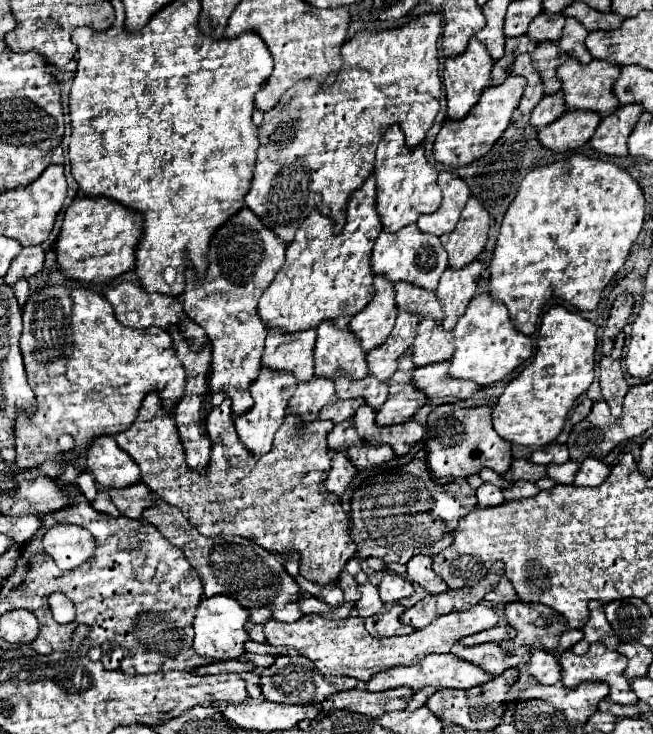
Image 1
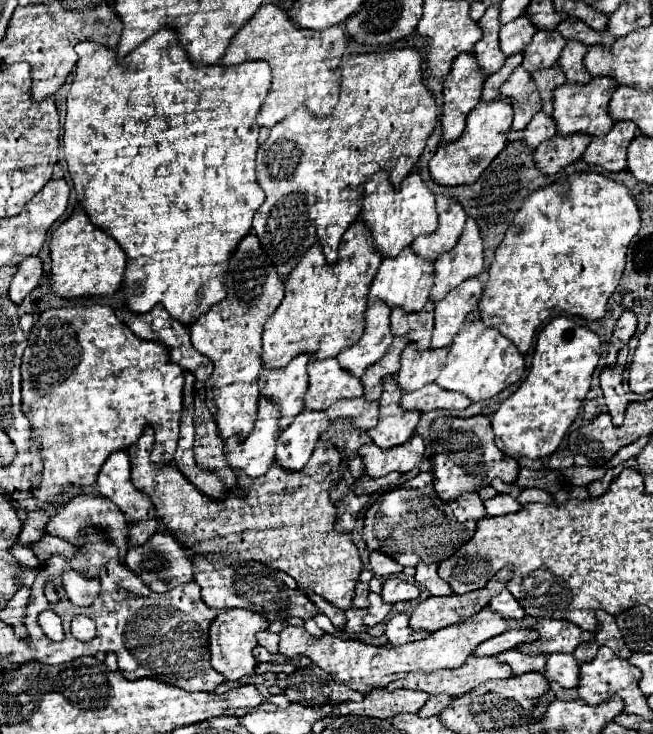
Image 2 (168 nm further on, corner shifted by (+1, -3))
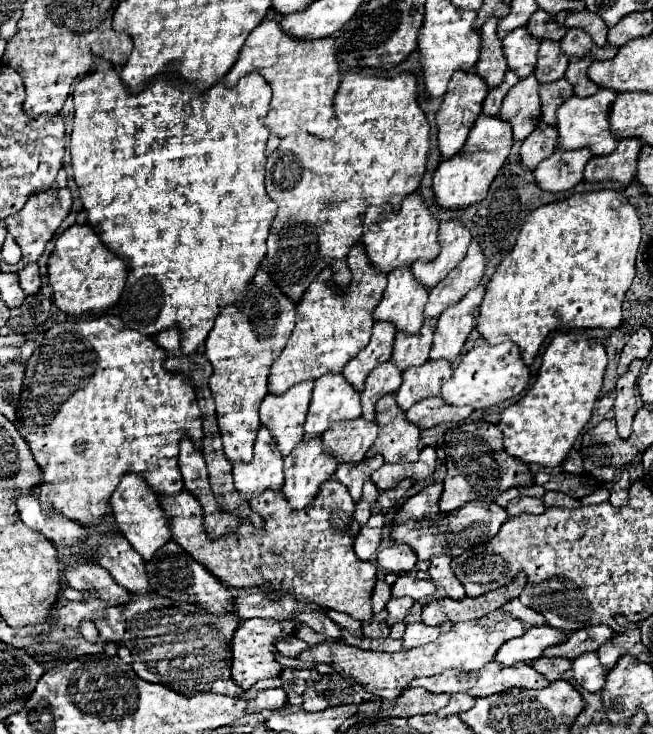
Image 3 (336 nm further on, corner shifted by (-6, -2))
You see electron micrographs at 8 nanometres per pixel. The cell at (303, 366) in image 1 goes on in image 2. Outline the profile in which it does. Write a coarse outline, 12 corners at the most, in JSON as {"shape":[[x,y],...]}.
{"shape":[[307,355],[263,369],[261,397],[279,411],[279,433],[303,411]]}

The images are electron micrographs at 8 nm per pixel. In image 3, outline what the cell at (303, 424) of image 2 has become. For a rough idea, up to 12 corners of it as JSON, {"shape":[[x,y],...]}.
{"shape":[[320,436],[300,440],[284,458],[292,508],[312,502],[338,462]]}

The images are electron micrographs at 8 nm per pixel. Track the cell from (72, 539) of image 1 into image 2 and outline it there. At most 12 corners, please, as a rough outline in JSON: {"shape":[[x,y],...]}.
{"shape":[[67,571],[63,587],[69,601],[87,607],[101,591],[97,579]]}

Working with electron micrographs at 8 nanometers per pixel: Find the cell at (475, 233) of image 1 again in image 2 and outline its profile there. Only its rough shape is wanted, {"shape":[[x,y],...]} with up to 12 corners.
{"shape":[[467,219],[459,243],[435,261],[431,301],[483,271],[483,239]]}

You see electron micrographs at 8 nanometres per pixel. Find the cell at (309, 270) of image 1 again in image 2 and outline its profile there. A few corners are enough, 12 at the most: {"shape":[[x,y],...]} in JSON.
{"shape":[[361,219],[339,265],[311,247],[265,325],[263,367],[337,357],[381,255]]}

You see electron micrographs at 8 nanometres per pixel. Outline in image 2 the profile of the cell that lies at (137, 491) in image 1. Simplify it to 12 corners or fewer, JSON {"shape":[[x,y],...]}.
{"shape":[[165,529],[125,561],[145,585],[195,577],[189,553]]}

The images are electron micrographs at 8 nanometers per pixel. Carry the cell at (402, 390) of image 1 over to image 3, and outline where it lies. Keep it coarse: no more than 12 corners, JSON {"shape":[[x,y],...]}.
{"shape":[[394,394],[376,404],[380,434],[368,456],[416,462],[420,428]]}

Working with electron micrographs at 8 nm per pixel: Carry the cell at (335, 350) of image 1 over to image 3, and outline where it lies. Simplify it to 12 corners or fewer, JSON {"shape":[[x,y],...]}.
{"shape":[[342,374],[316,378],[306,438],[362,414],[360,392]]}

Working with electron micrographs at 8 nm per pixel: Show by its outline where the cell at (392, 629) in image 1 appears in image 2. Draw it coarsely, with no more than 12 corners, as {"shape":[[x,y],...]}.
{"shape":[[405,613],[387,623],[385,635],[391,645],[429,637],[429,631],[409,627]]}

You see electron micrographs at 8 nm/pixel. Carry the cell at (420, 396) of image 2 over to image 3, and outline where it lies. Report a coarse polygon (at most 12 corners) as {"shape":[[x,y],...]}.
{"shape":[[442,396],[416,402],[406,418],[420,428],[460,422],[470,406],[450,406]]}

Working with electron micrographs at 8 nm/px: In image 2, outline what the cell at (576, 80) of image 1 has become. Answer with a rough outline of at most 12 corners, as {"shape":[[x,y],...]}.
{"shape":[[611,77],[553,91],[557,135],[607,135]]}

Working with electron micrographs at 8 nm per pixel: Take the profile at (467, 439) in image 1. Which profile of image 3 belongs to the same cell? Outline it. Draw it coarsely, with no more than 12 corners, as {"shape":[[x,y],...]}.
{"shape":[[496,424],[444,434],[448,472],[438,502],[452,512],[532,484],[504,452]]}

